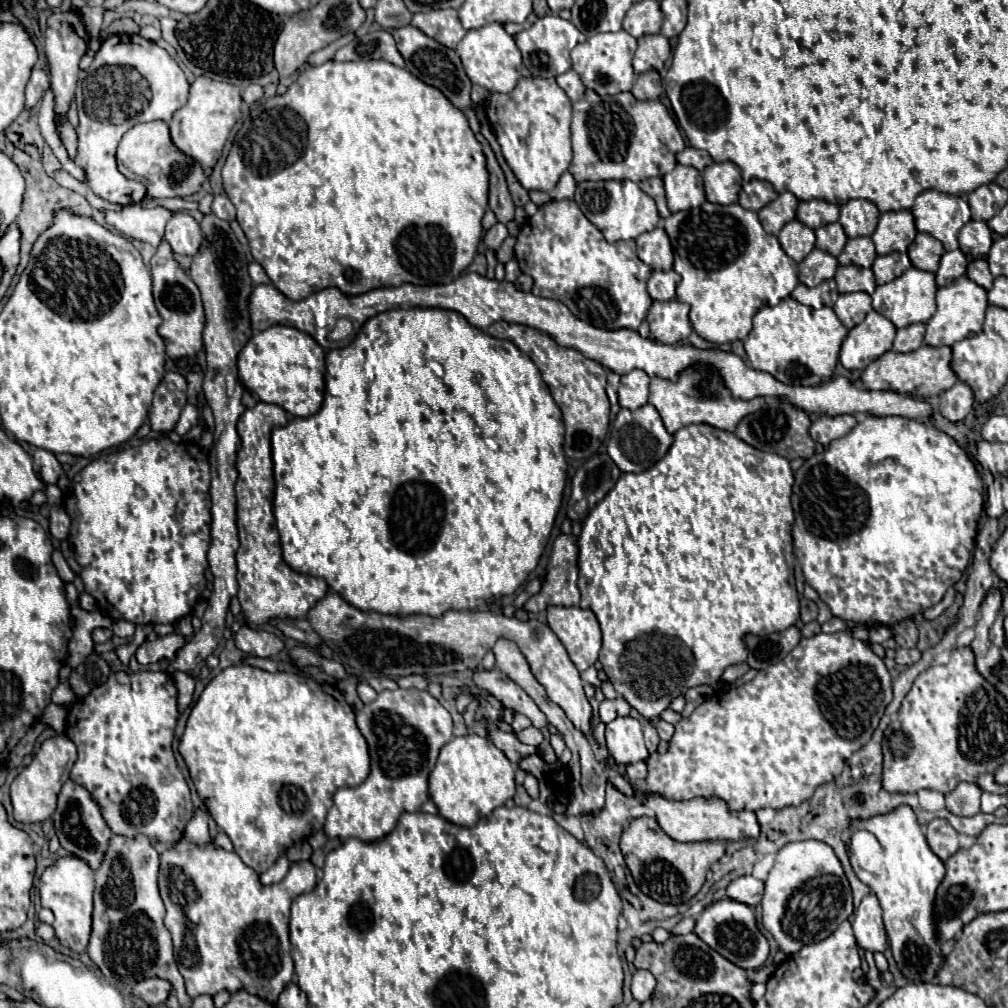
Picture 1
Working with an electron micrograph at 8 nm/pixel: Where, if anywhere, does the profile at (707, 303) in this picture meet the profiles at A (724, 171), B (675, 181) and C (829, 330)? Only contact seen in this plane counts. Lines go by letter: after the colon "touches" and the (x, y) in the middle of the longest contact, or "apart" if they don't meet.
A: touches (720, 204)
B: touches (689, 209)
C: touches (758, 310)

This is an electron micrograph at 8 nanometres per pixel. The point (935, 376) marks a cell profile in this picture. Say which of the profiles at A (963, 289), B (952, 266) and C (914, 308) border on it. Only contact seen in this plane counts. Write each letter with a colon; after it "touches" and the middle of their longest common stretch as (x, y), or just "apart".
A: touches (937, 346)
B: apart
C: apart

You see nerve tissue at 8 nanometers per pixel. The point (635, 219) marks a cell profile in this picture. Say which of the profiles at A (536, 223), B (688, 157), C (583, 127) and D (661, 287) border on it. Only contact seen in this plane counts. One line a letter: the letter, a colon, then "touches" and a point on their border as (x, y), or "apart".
A: touches (597, 226)
B: apart
C: touches (610, 179)
D: apart

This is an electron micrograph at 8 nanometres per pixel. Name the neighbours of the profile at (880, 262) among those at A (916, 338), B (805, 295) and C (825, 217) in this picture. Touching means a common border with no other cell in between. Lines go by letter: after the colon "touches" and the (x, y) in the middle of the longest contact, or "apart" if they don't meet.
A: apart
B: apart
C: apart

